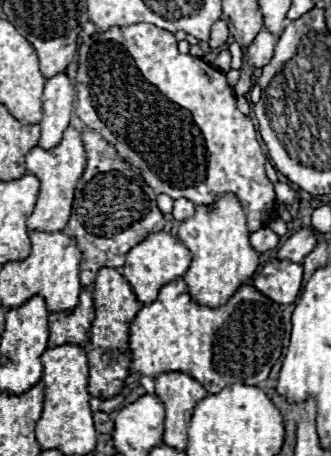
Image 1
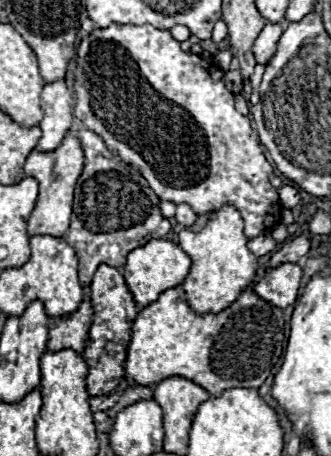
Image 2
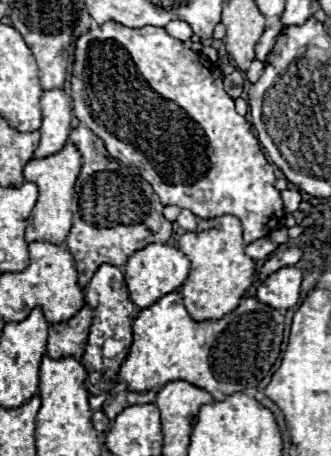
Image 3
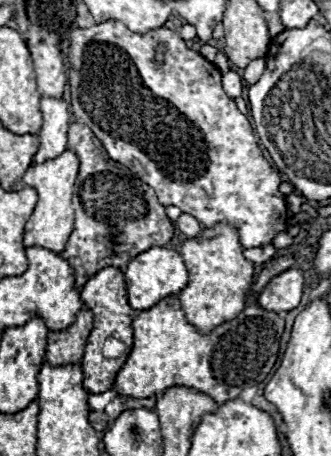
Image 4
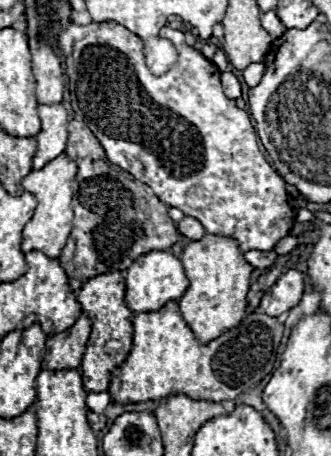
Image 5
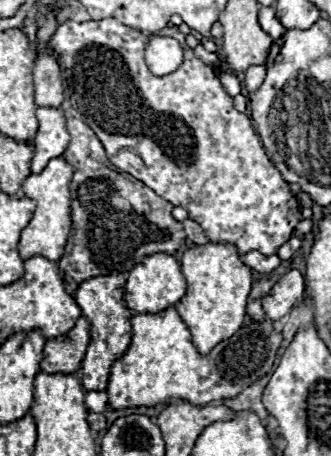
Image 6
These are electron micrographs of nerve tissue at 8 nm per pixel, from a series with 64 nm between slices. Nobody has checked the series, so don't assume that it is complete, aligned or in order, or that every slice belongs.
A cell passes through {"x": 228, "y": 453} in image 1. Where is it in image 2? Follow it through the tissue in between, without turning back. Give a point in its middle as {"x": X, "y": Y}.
{"x": 234, "y": 439}

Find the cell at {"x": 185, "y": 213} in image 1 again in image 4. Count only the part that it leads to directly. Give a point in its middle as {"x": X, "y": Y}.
{"x": 190, "y": 227}

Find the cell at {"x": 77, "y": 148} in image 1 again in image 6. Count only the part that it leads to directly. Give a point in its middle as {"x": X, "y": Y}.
{"x": 47, "y": 235}

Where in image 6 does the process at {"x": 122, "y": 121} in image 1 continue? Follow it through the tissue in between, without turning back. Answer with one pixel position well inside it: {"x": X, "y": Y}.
{"x": 179, "y": 133}

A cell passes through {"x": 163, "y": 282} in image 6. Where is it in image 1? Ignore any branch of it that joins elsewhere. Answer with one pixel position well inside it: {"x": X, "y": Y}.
{"x": 160, "y": 259}

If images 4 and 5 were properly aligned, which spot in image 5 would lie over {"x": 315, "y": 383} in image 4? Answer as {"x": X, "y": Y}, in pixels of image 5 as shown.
{"x": 315, "y": 383}

